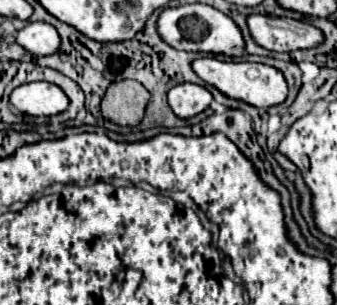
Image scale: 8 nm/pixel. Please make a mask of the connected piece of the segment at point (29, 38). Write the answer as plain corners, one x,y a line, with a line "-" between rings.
36,21
36,23
28,23
24,29
18,31
16,41
26,47
26,51
30,51
32,55
50,55
58,51
58,33
50,23
44,21

